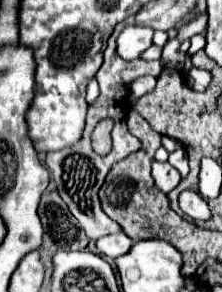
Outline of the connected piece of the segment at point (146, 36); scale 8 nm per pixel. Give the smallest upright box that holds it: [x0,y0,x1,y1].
[118,26,154,60]

